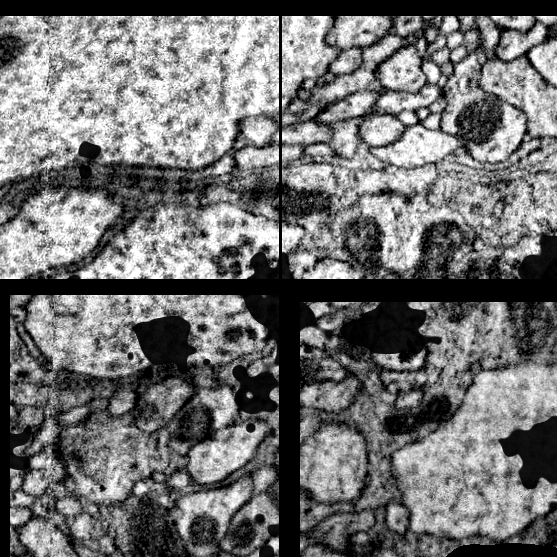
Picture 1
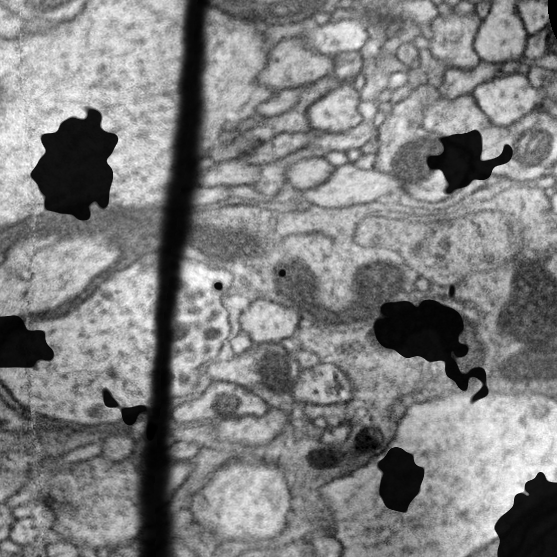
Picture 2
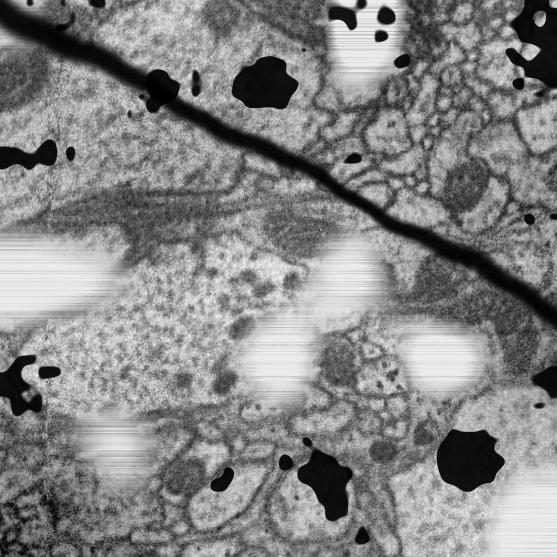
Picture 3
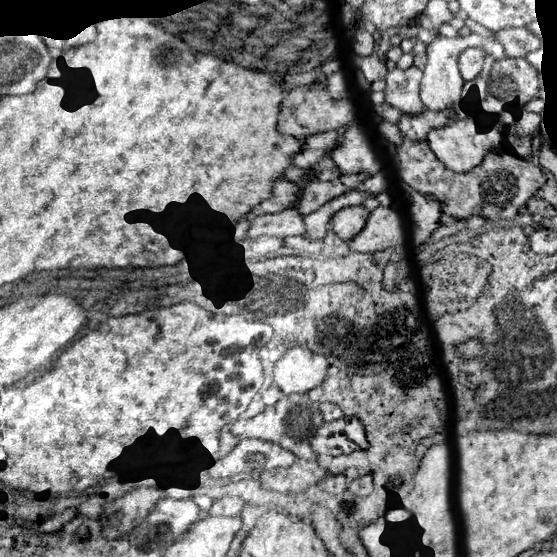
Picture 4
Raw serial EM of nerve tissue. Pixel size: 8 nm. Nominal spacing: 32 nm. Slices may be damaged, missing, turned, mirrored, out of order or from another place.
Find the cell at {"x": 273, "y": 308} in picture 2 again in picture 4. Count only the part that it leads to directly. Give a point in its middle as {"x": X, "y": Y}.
{"x": 298, "y": 371}

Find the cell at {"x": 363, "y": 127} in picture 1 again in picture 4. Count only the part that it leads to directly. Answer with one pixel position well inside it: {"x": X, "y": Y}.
{"x": 350, "y": 222}

